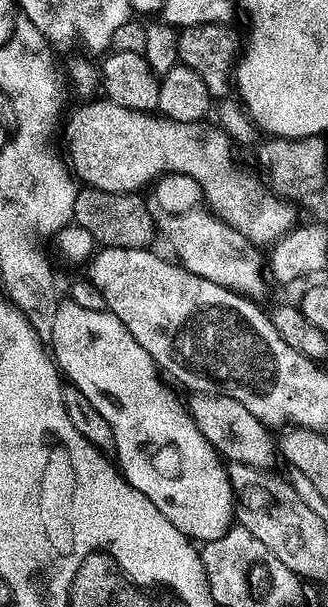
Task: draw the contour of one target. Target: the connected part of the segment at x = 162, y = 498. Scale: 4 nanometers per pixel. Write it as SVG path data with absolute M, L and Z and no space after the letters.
M72 300L62 301L55 312L54 332L51 334L50 343L53 361L57 363L58 371L63 375L64 381L83 392L83 395L87 396L87 400L98 410L99 416L103 416L114 430L115 444L117 445L116 457L121 458L121 462L119 461L121 475L132 486L139 488L139 492L143 492L143 496L147 496L147 500L151 500L151 504L155 504L155 508L159 508L159 512L163 512L163 516L167 516L167 520L171 520L171 524L175 524L175 528L179 528L179 532L183 532L194 543L204 544L211 540L219 540L219 536L226 534L234 525L235 509L233 490L229 483L227 469L223 465L223 459L217 449L205 439L203 432L199 432L195 420L189 414L186 403L182 399L180 402L173 395L172 388L174 389L174 387L172 385L169 385L170 387L164 386L161 383L162 375L159 373L159 367L153 357L145 351L143 344L139 344L139 340L135 340L135 336L131 336L131 332L127 332L125 325L108 310L92 311L91 308L81 307Z

